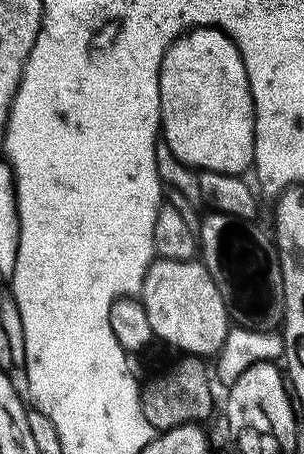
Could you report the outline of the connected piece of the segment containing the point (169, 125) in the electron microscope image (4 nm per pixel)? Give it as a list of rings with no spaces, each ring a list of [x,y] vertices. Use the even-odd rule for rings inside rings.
[[[195,28],[181,37],[180,44],[194,52],[194,76],[188,77],[186,84],[163,82],[160,86],[161,139],[190,169],[233,176],[245,173],[245,168],[254,162],[254,99],[240,50],[218,28]],[[185,96],[190,100],[197,96],[223,96],[226,112],[205,116]]]

